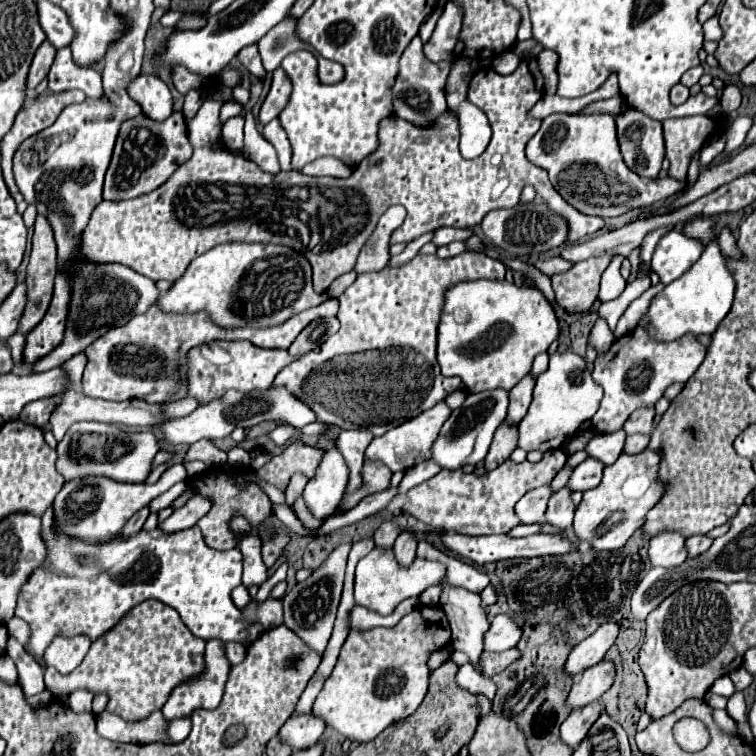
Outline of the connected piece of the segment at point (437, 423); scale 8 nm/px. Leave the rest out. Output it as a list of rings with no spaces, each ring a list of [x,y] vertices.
[[[440,401],[432,409],[420,413],[418,417],[414,417],[410,421],[404,421],[396,429],[390,429],[382,437],[374,437],[372,439],[372,445],[368,445],[368,449],[366,449],[366,459],[368,461],[380,461],[390,471],[406,471],[406,469],[414,467],[418,463],[418,459],[430,459],[432,441],[436,441],[438,431],[444,425],[444,421],[450,417],[450,413],[452,413],[450,407],[444,401]]]

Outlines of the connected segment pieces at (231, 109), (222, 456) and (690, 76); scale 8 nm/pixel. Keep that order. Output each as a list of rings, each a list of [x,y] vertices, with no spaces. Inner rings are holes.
[[[226,101],[220,109],[220,121],[226,121],[228,117],[234,117],[234,115],[242,115],[244,113],[244,105],[238,103],[238,101]]]
[[[204,439],[204,441],[196,441],[194,445],[190,445],[190,449],[184,455],[184,461],[194,461],[194,459],[204,461],[208,467],[224,465],[226,463],[226,453],[220,451],[212,441]]]
[[[698,65],[698,67],[692,67],[692,69],[688,69],[688,71],[682,75],[680,83],[682,83],[682,85],[686,85],[686,87],[692,87],[694,83],[698,83],[700,75],[702,75],[702,65]]]

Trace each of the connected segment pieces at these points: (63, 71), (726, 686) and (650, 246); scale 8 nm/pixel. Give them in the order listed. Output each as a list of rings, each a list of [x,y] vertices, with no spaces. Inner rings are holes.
[[[68,47],[56,51],[56,59],[48,73],[48,89],[50,91],[66,91],[66,89],[82,89],[86,97],[102,99],[104,87],[100,73],[90,67],[76,67],[72,61],[72,53]]]
[[[722,676],[713,683],[709,691],[728,698],[735,693],[736,689],[728,676]]]
[[[658,229],[658,231],[652,231],[652,235],[648,239],[642,241],[642,263],[648,263],[652,253],[654,253],[654,247],[656,243],[660,241],[660,237],[666,233],[666,229]]]

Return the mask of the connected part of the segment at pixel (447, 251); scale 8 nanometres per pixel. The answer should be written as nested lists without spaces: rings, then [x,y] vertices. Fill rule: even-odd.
[[[456,241],[456,243],[450,243],[450,245],[438,247],[436,255],[438,255],[438,257],[452,257],[452,255],[458,255],[458,253],[462,253],[462,251],[466,251],[466,245],[464,245],[464,241]]]

